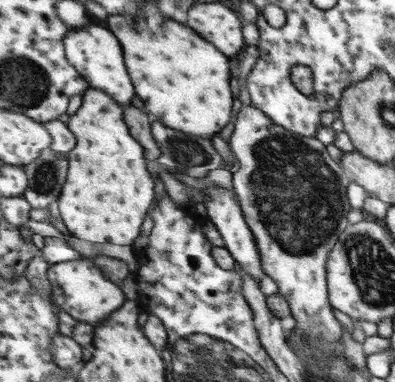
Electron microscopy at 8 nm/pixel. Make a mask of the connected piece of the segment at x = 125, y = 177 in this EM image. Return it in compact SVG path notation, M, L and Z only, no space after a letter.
M90 87L82 97L82 105L69 119L68 127L79 143L69 155L69 179L56 210L75 237L93 243L109 241L131 246L158 197L143 147L131 137L121 105L102 90Z

